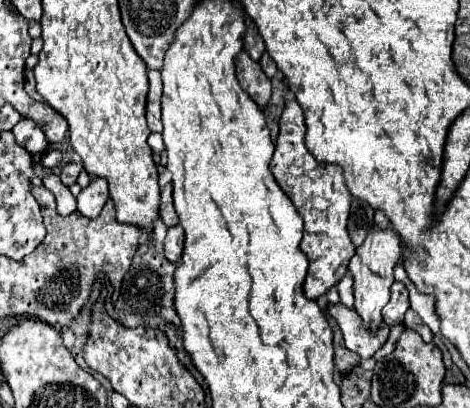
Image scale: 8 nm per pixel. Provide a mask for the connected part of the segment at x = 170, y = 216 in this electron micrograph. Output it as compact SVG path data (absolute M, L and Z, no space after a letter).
M171 184L163 186L161 190L161 220L167 224L167 226L177 226L179 220L177 220L177 212L173 208L173 196L171 196Z

